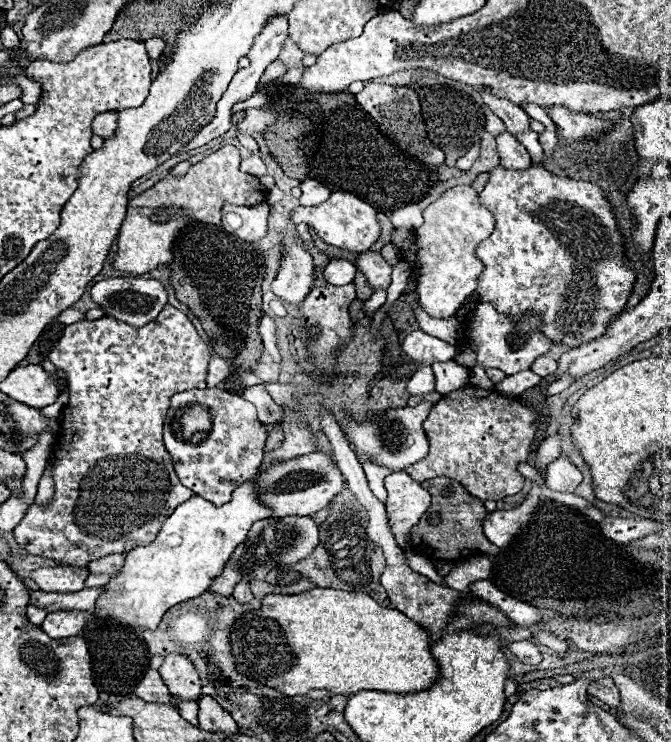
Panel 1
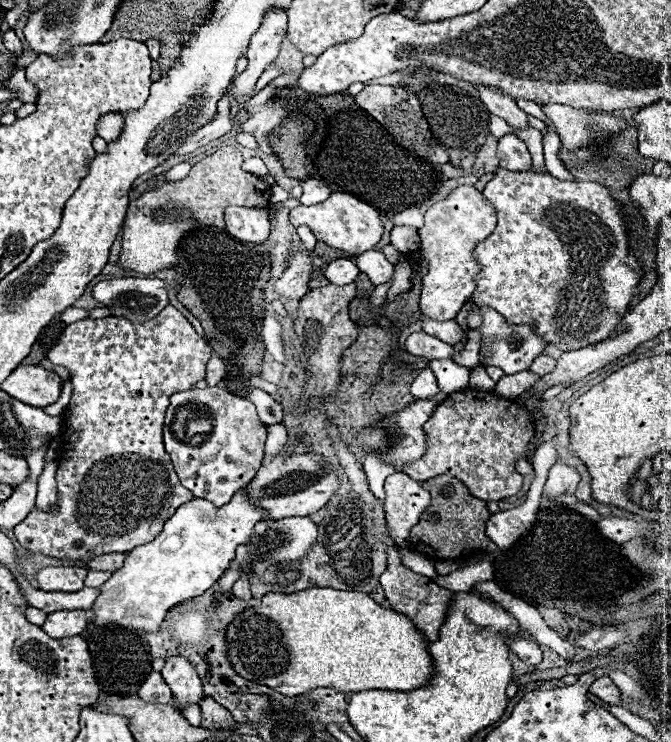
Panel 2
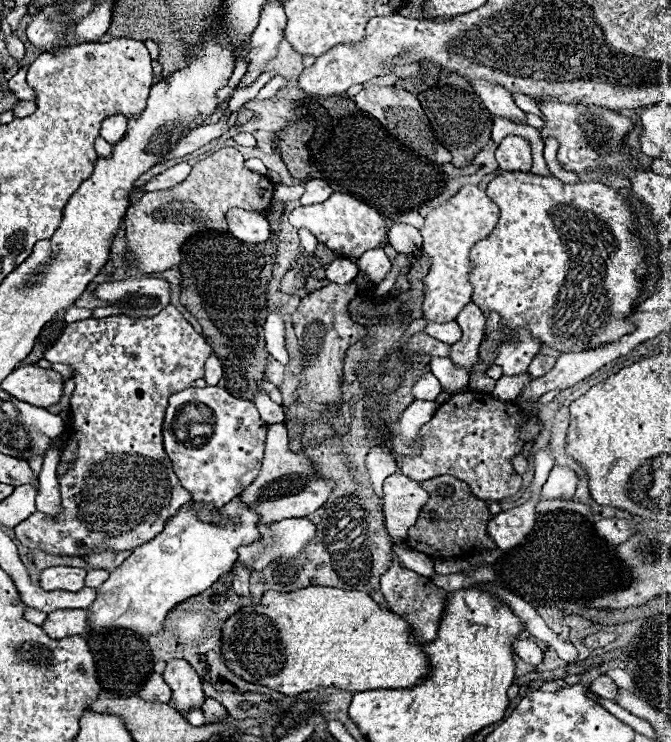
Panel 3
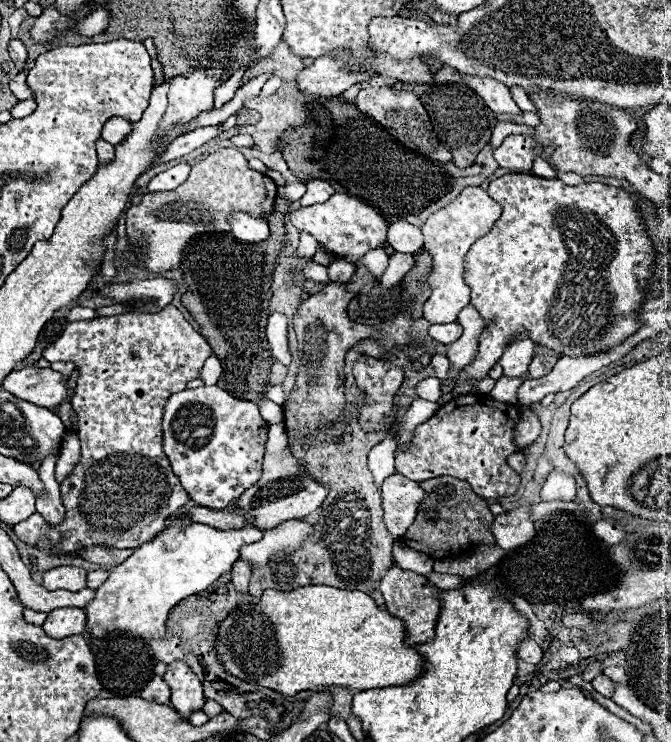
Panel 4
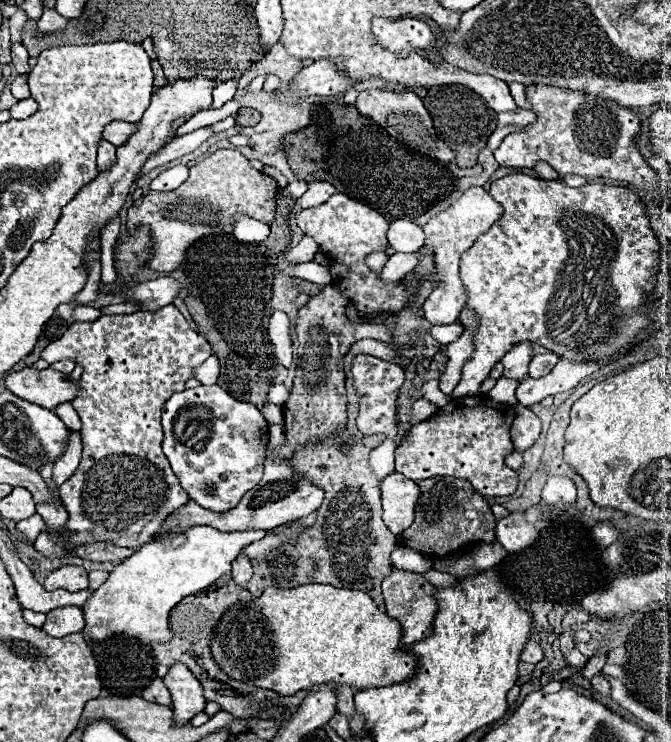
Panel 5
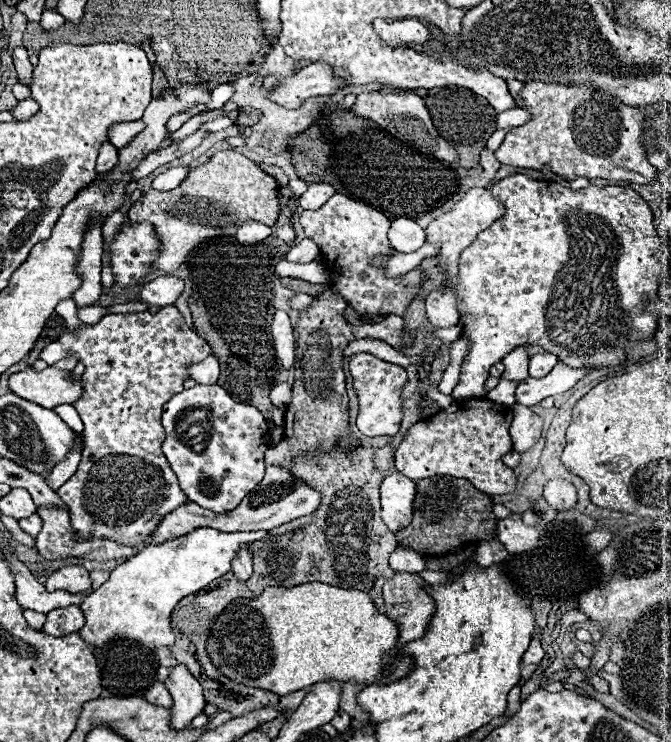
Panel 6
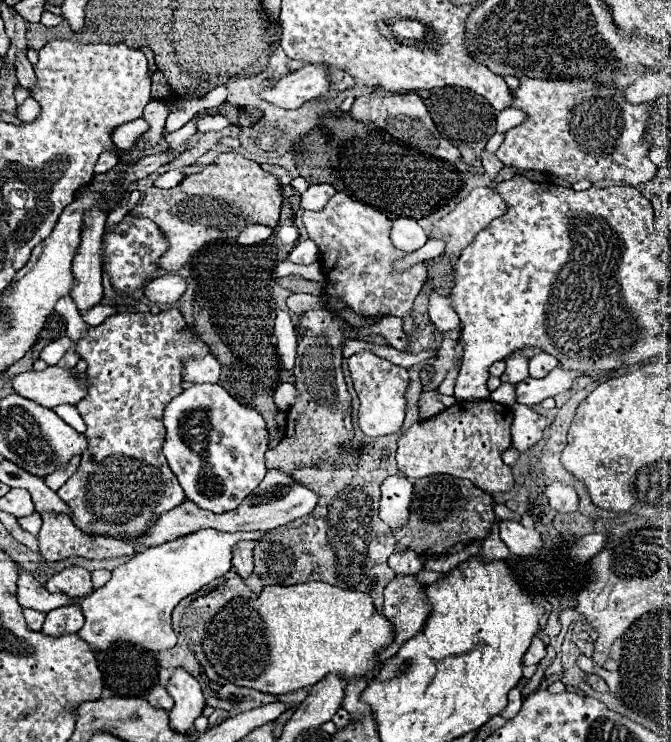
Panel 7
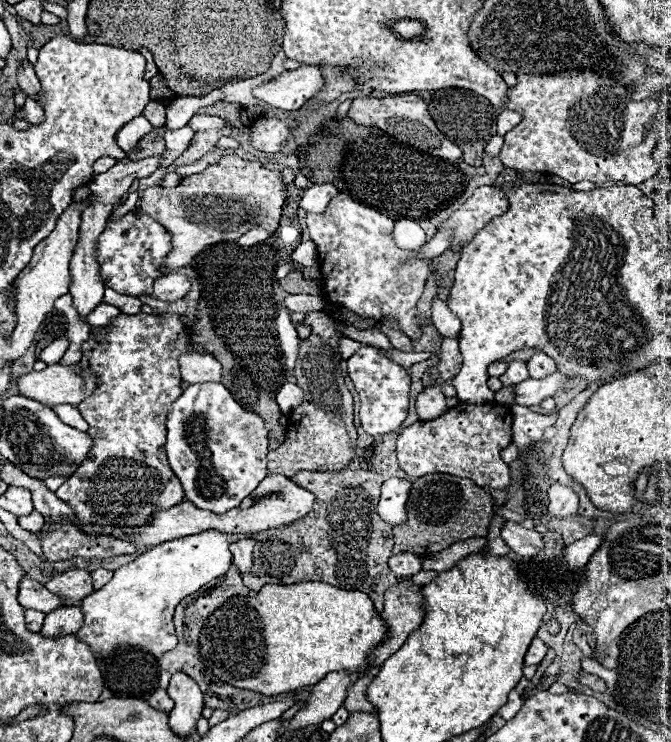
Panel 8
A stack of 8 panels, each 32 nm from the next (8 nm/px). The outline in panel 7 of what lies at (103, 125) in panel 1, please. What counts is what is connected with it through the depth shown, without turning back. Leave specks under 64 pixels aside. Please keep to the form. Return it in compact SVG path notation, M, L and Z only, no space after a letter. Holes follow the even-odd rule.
M138 118L138 120L134 120L134 122L128 122L128 124L120 124L120 126L116 126L116 130L112 132L112 142L114 142L114 146L116 146L118 150L130 148L130 144L134 144L136 138L138 138L140 134L144 134L146 130L148 130L148 124L146 124L142 118Z

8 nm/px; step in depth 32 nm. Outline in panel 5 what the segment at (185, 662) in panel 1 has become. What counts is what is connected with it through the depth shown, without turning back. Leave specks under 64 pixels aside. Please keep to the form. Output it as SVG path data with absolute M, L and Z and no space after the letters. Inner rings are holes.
M176 662L168 668L168 674L164 676L164 684L172 692L172 708L176 716L176 724L190 722L190 718L204 710L206 698L202 696L202 686L196 680L196 676L184 666L182 662Z

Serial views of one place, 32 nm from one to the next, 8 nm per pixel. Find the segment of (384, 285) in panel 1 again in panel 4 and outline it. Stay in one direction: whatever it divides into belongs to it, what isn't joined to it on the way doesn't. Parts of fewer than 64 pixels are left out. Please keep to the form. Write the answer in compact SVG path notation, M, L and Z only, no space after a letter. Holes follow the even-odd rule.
M376 248L372 252L366 252L366 256L362 256L360 264L364 264L364 268L368 268L368 272L372 272L372 276L376 276L376 280L380 280L384 270L388 268L388 256L382 248Z

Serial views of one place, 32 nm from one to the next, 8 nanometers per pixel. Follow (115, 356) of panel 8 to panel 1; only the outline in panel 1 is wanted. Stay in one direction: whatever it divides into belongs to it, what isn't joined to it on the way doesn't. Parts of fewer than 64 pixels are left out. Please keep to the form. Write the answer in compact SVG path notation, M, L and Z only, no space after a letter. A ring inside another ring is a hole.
M166 304L158 318L144 328L132 328L112 318L70 324L64 328L62 338L48 358L56 368L66 372L70 394L60 414L60 428L50 460L56 490L52 502L44 506L32 502L28 506L22 522L14 528L14 538L34 556L86 568L90 560L100 556L124 554L140 544L150 544L164 518L168 518L178 504L194 496L190 488L180 484L174 472L172 458L162 442L162 428L170 398L206 380L210 348L196 334L188 316Z

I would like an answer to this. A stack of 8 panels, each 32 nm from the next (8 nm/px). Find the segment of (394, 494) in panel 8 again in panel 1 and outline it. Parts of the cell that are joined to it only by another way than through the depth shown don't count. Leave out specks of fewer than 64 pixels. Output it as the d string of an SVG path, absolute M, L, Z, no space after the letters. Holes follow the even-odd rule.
M392 472L384 478L384 486L388 490L386 512L392 534L396 542L406 548L412 524L416 524L420 516L430 508L430 494L406 472Z

